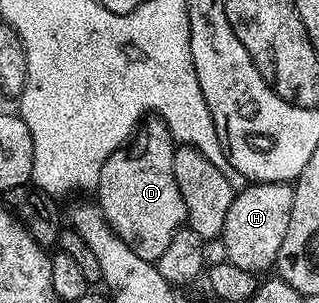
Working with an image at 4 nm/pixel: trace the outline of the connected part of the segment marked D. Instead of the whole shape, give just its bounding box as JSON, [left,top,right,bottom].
[96,117,186,261]

